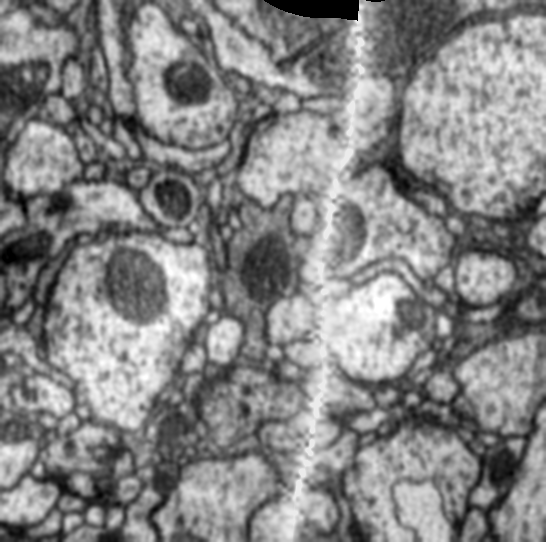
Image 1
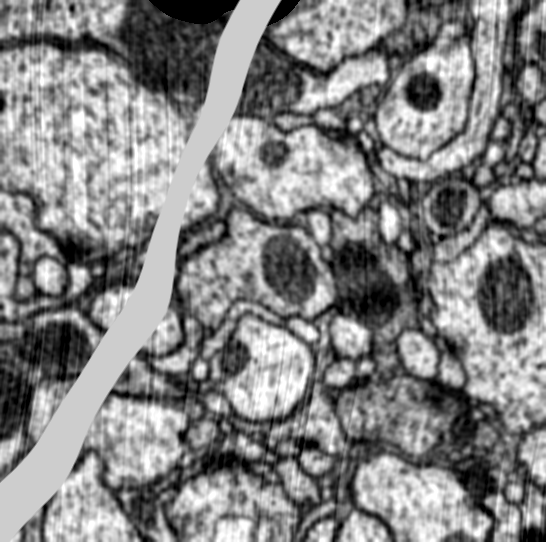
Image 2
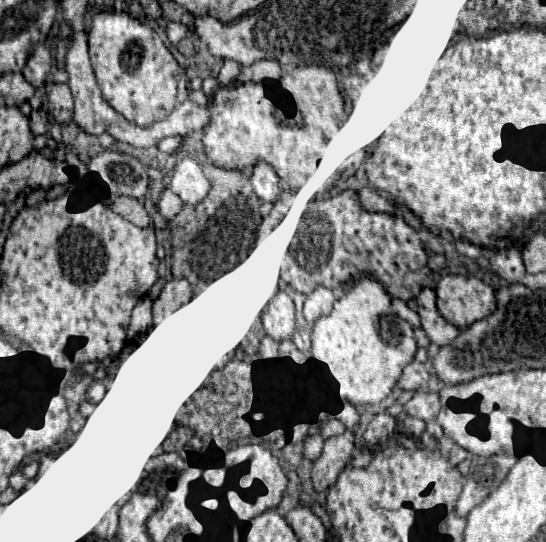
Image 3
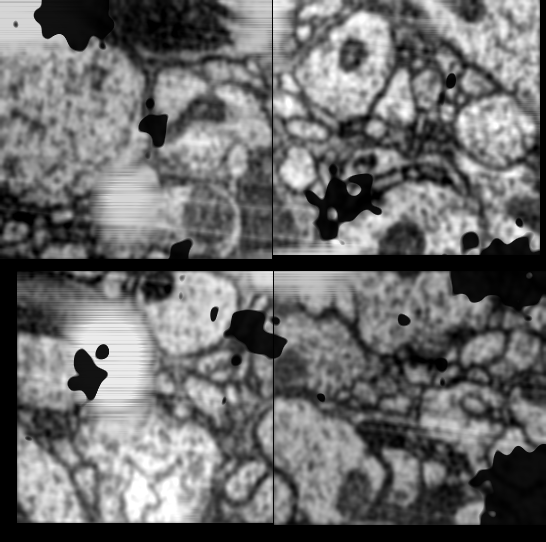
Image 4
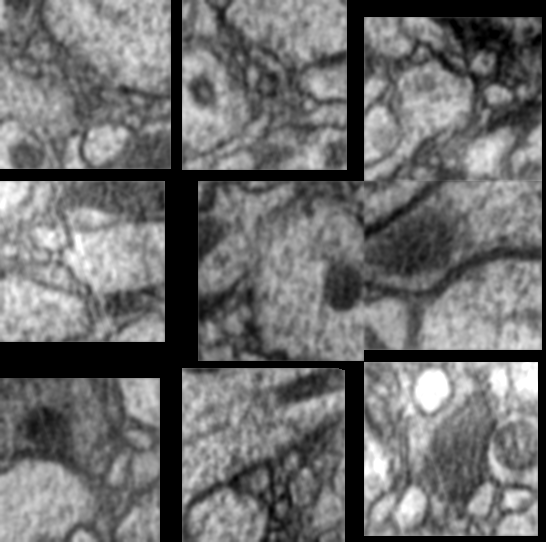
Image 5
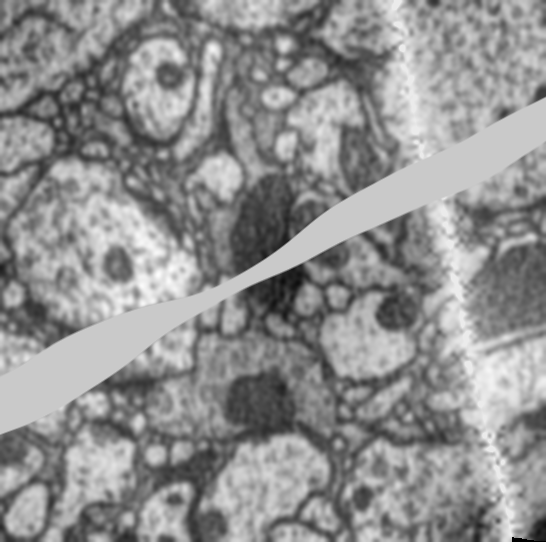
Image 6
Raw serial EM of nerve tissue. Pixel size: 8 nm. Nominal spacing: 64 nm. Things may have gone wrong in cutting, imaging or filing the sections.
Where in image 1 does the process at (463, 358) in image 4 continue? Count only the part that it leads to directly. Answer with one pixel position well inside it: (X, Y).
(38, 394)

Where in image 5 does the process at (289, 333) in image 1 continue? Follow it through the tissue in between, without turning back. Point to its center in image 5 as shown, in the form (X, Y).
(478, 507)

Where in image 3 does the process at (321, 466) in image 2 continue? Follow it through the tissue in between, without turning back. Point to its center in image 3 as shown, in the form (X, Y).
(313, 449)

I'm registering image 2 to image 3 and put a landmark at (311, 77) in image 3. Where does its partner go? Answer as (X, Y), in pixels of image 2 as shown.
(244, 128)

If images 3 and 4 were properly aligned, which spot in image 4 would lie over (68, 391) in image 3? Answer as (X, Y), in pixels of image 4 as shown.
(417, 384)

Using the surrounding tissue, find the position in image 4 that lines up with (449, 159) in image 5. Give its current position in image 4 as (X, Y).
(438, 474)

